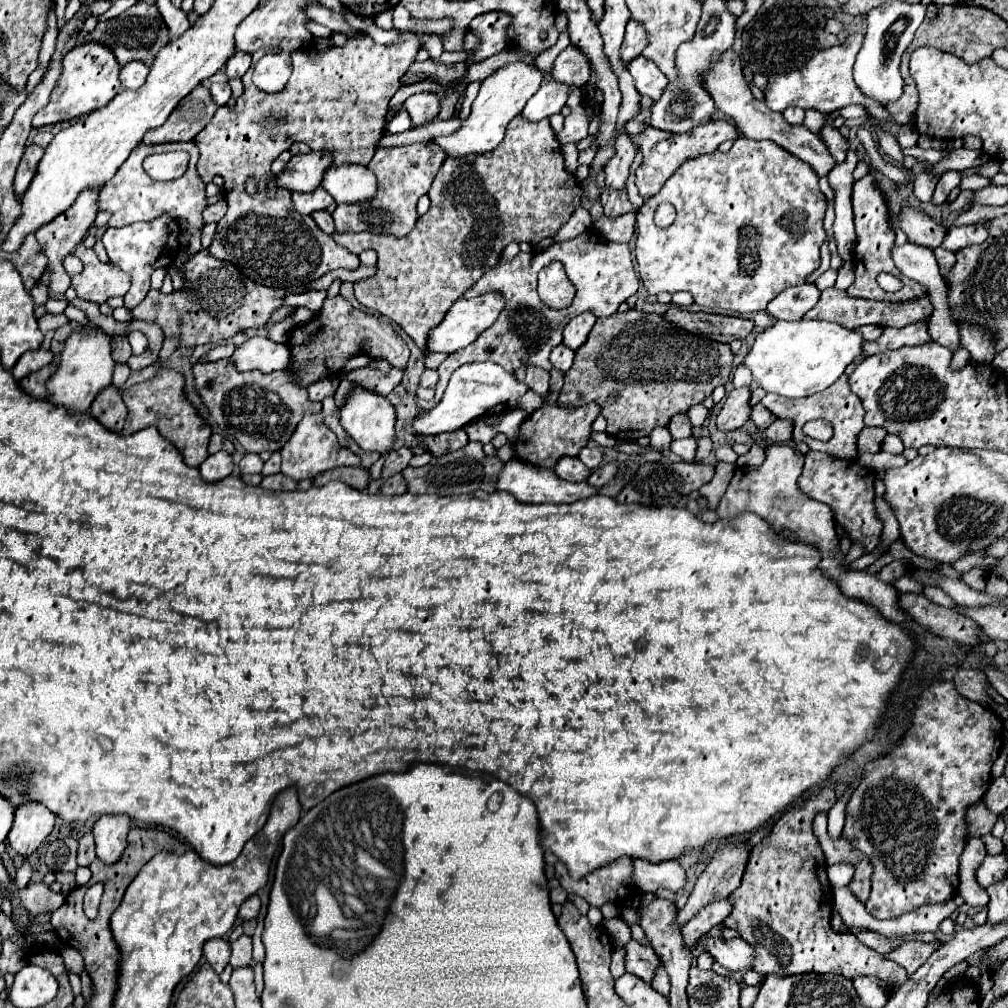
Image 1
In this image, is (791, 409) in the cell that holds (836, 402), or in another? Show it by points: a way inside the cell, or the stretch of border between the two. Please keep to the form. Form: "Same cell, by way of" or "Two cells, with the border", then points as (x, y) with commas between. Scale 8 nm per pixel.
Same cell, by way of (836, 401)

